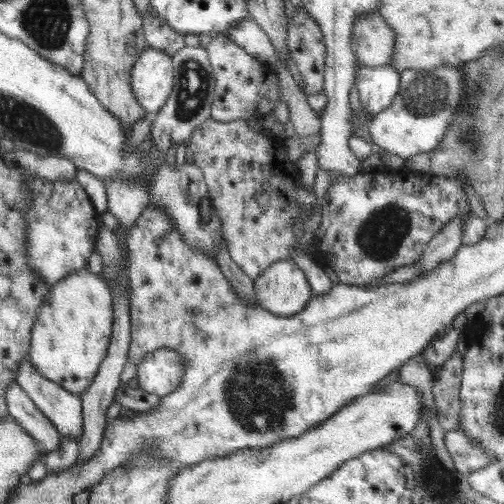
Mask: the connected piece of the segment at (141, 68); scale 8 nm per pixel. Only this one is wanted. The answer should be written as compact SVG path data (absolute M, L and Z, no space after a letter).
M149 47L133 66L131 82L135 97L151 116L164 106L173 89L172 63L169 54Z

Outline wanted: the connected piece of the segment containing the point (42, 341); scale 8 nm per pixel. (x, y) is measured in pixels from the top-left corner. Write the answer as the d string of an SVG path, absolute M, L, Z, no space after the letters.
M88 266L75 270L68 277L51 285L40 313L37 314L36 324L32 330L32 344L29 348L30 362L46 380L60 384L64 390L78 396L93 383L94 378L97 377L98 366L101 366L100 362L104 361L113 336L113 322L116 319L112 314L112 297L113 294L108 292L105 279L101 274L91 272Z

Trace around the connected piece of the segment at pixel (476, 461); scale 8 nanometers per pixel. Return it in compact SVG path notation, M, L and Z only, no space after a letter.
M458 426L456 430L450 430L444 438L446 448L452 457L456 472L469 475L475 470L490 466L496 457L487 455L482 449L476 448L474 442L464 434L464 430Z

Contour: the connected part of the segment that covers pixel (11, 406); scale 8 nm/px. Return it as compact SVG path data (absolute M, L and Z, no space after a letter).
M10 382L6 403L9 416L14 417L21 424L22 429L43 446L47 454L62 444L62 436L54 423L34 405L16 382Z

